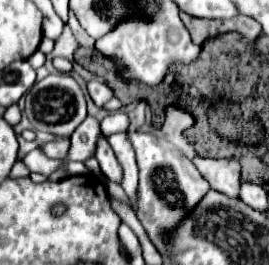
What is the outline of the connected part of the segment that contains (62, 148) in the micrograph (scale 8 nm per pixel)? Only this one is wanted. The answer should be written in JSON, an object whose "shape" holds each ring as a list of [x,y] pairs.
{"shape":[[[58,139],[58,141],[44,143],[44,145],[42,145],[42,151],[44,151],[48,157],[54,157],[54,159],[66,157],[66,155],[68,155],[68,149],[70,149],[70,139]]]}

